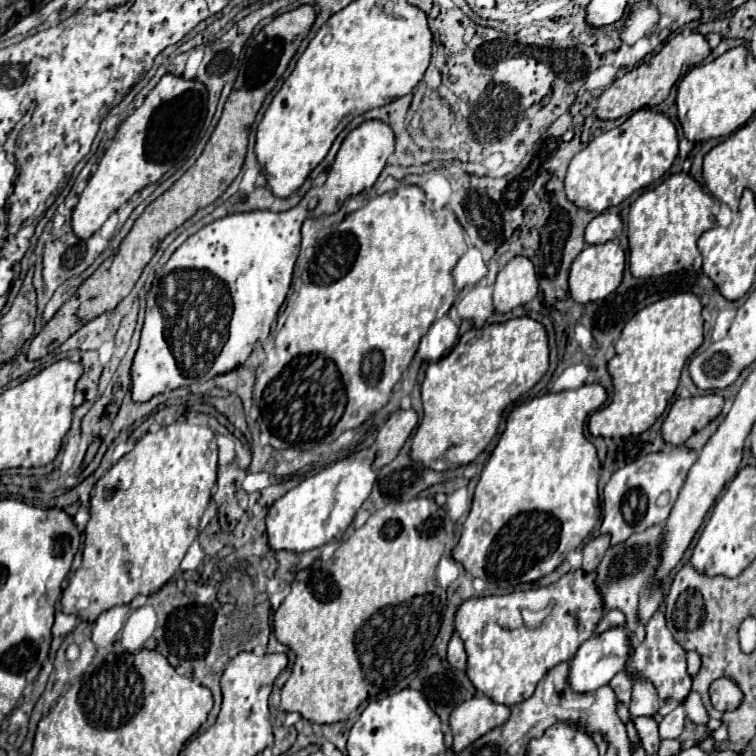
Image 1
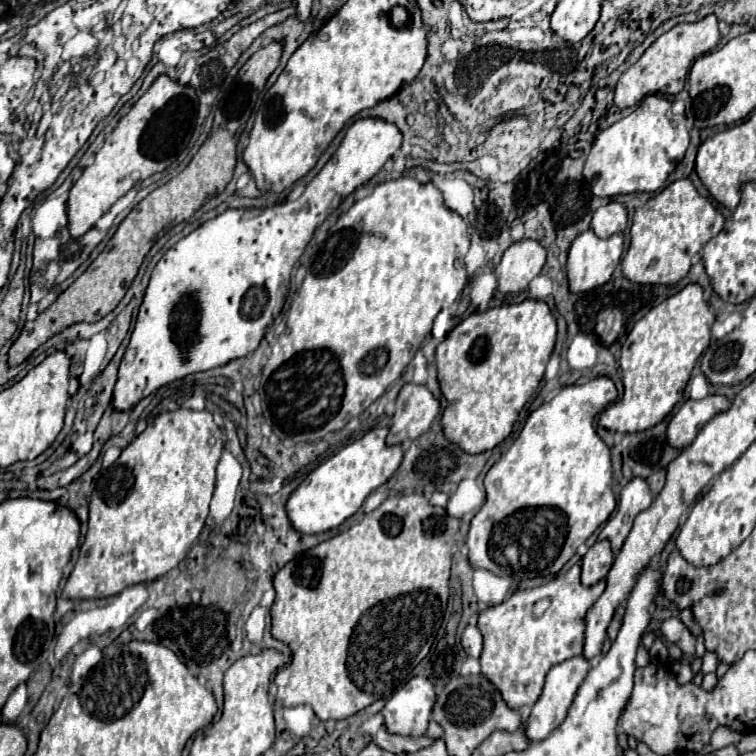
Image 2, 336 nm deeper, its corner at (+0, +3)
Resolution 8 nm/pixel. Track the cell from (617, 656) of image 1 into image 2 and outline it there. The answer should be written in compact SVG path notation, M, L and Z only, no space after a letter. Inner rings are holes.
M580 655L580 657L572 657L560 665L554 665L548 675L546 675L546 683L544 683L544 691L540 695L540 699L536 701L536 705L530 709L530 715L528 715L528 721L526 721L526 737L530 741L540 741L540 739L546 739L566 717L570 705L572 705L572 699L580 687L580 683L584 681L586 673L590 669L590 663Z

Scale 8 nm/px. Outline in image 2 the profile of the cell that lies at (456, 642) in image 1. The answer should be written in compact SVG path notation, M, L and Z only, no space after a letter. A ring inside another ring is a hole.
M470 623L464 629L464 633L462 633L462 647L464 647L464 651L470 657L474 657L474 659L480 657L480 653L482 653L482 635L480 635L480 631L478 631L478 627L474 623Z

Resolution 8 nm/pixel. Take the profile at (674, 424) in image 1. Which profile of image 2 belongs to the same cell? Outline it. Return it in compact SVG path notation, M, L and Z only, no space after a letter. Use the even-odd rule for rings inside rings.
M708 395L700 401L688 399L678 413L668 423L668 443L676 449L688 447L700 429L718 413L726 411L730 407L730 401L724 395Z

